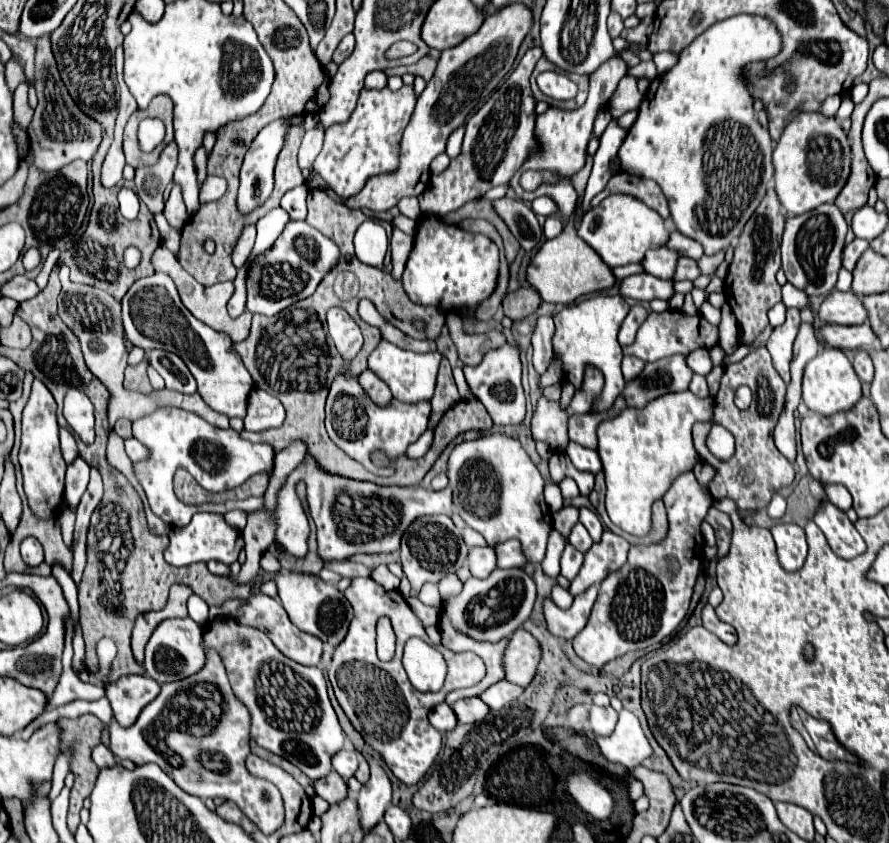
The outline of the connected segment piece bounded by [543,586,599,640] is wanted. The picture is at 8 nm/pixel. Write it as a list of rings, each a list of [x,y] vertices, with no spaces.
[[[591,586],[585,594],[577,596],[573,602],[573,608],[569,608],[569,610],[561,610],[555,604],[551,604],[551,600],[545,600],[543,612],[545,612],[549,632],[559,638],[573,640],[587,624],[587,618],[591,614],[591,608],[597,598],[597,590],[599,590],[599,586]]]

